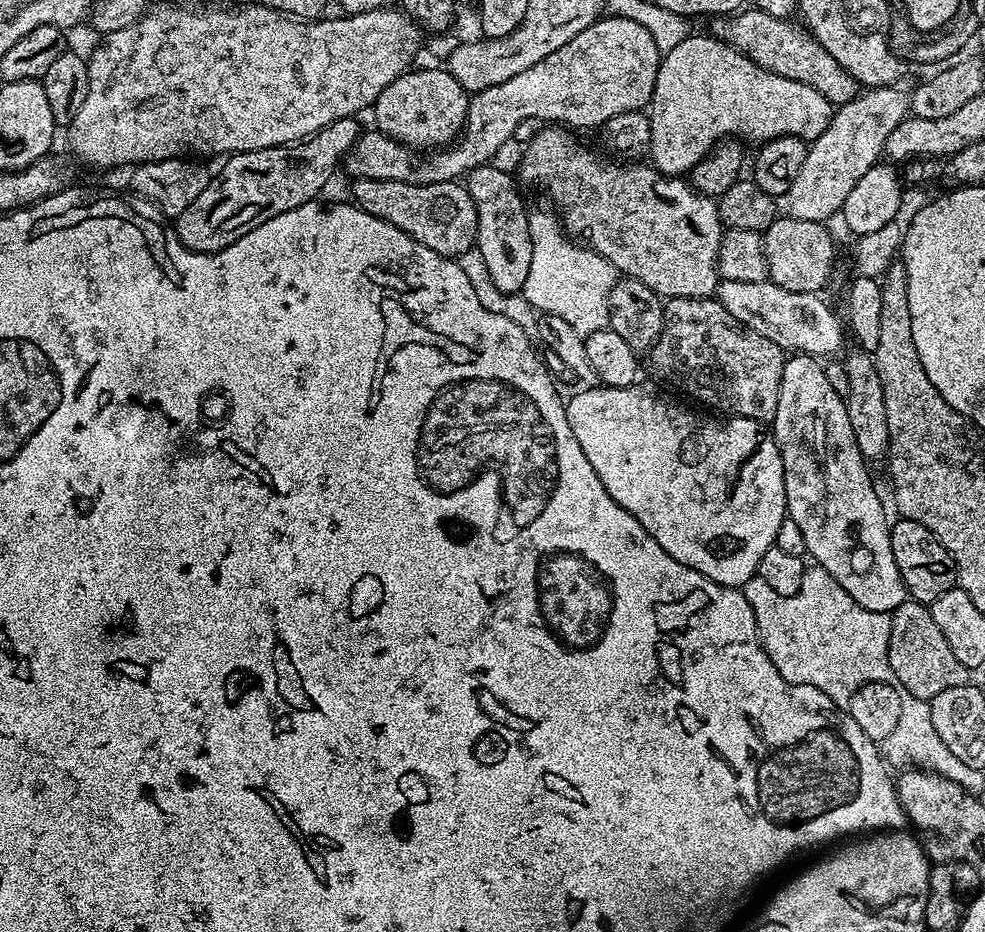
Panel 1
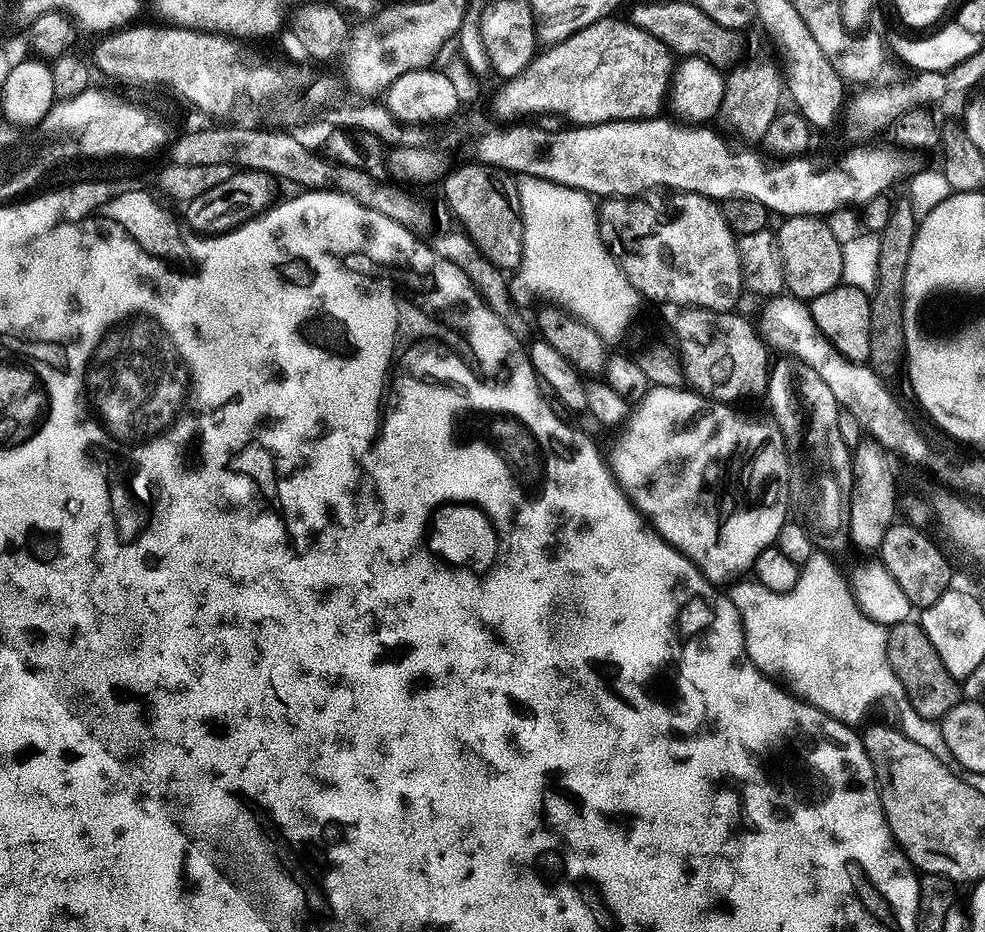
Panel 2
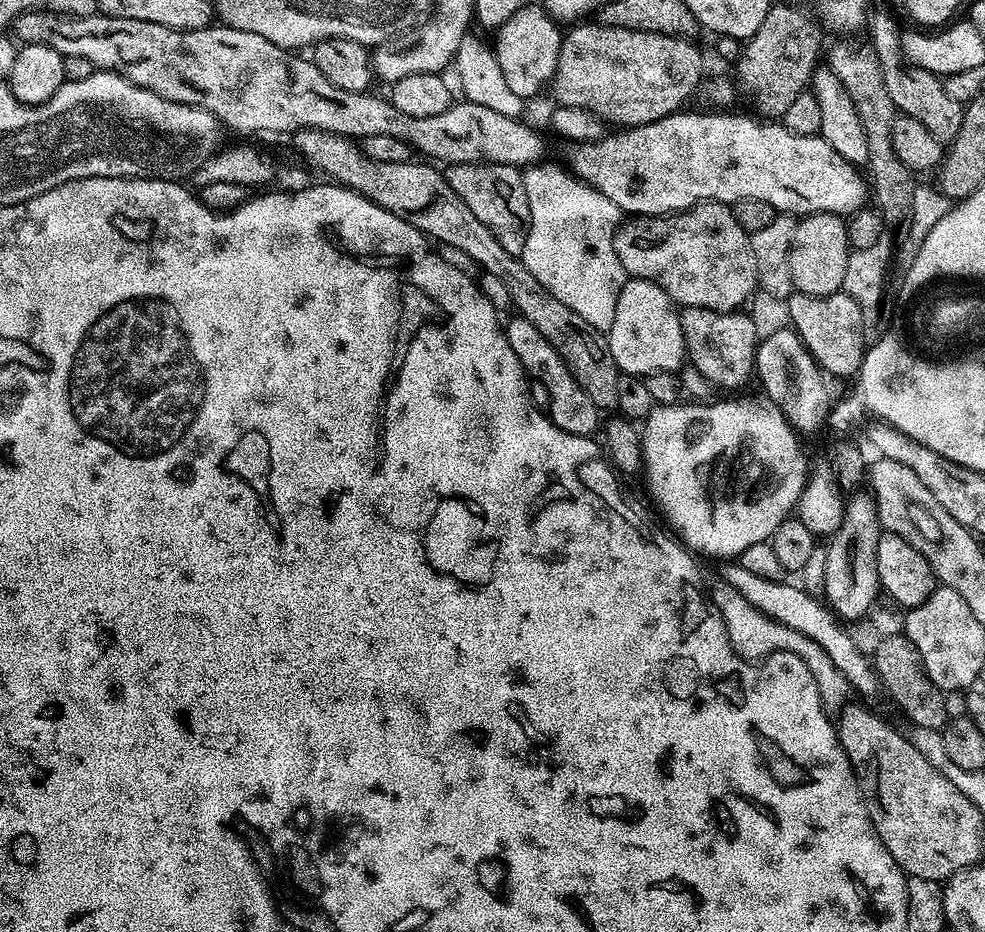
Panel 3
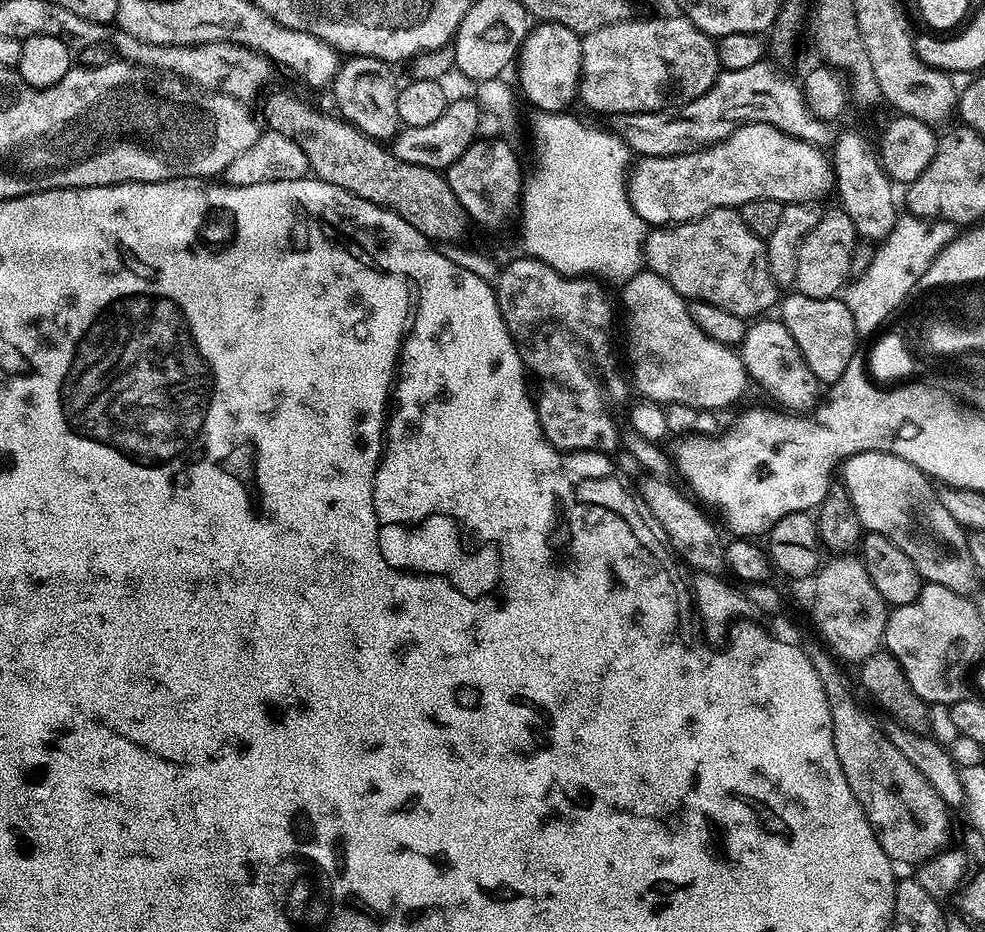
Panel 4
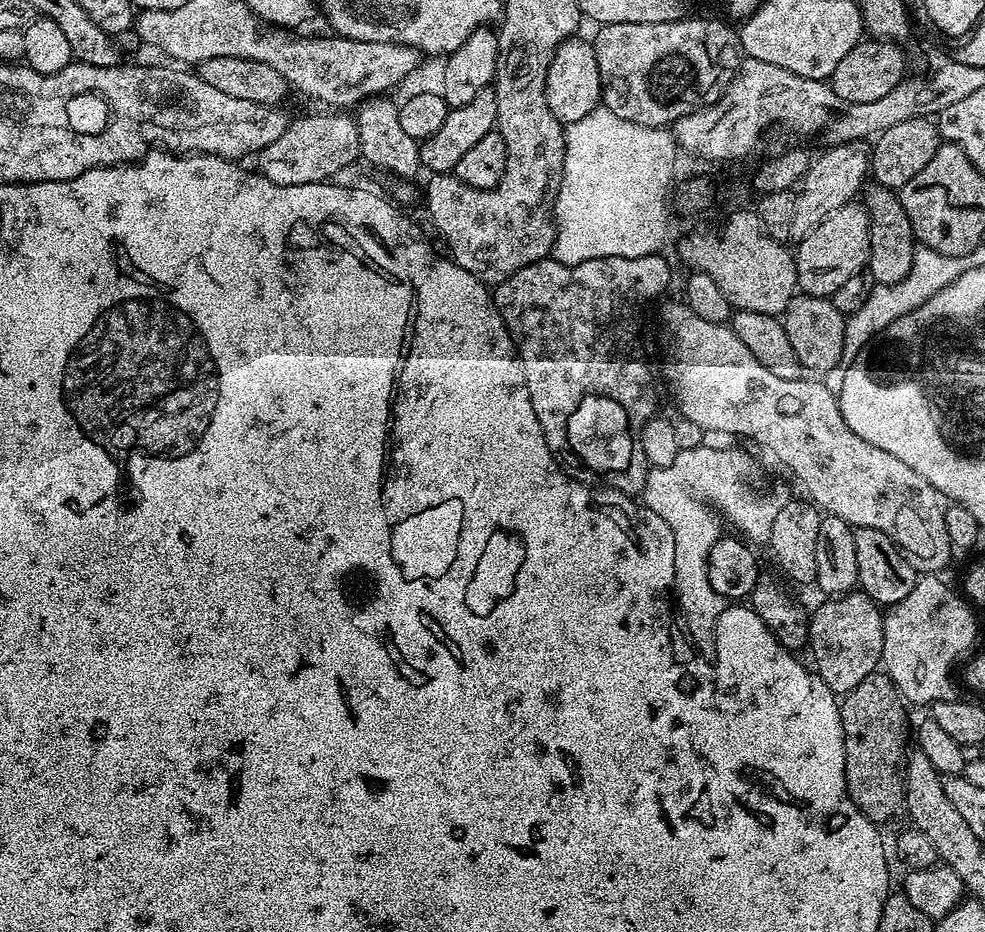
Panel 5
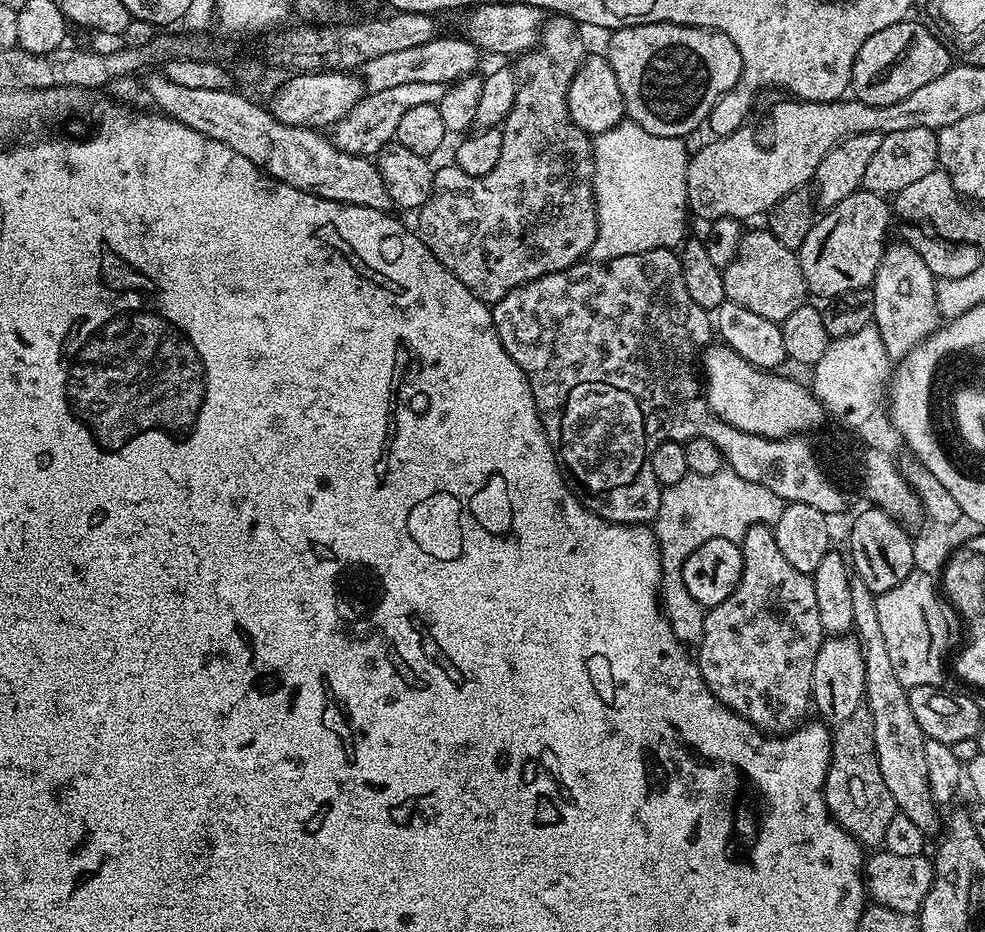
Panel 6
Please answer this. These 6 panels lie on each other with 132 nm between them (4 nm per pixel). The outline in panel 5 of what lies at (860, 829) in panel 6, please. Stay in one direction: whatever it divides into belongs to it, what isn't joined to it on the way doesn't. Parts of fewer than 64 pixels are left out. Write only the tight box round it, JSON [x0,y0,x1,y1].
[840,670,908,826]

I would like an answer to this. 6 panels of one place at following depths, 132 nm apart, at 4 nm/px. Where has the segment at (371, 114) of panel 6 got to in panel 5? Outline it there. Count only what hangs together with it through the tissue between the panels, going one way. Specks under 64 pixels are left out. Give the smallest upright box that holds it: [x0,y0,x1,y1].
[255,115,360,186]

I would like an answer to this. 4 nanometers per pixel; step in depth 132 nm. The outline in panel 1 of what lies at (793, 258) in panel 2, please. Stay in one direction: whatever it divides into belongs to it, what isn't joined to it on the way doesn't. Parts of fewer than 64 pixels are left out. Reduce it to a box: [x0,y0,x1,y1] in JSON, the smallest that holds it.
[762,215,836,293]

